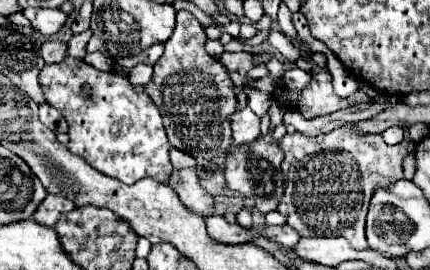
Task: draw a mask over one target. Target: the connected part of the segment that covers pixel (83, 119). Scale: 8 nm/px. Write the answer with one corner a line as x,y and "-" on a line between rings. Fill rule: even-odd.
71,56
61,60
61,64
45,64
39,72
39,84
47,104
57,108
69,124
71,140
67,148
95,170
125,184
133,184
145,176
157,182
169,178
173,172
169,160
171,144
167,142
161,114
143,86
131,84
127,76
115,70
103,72

